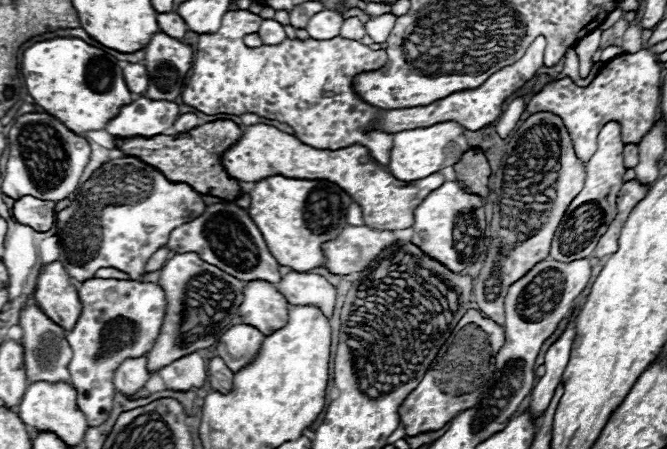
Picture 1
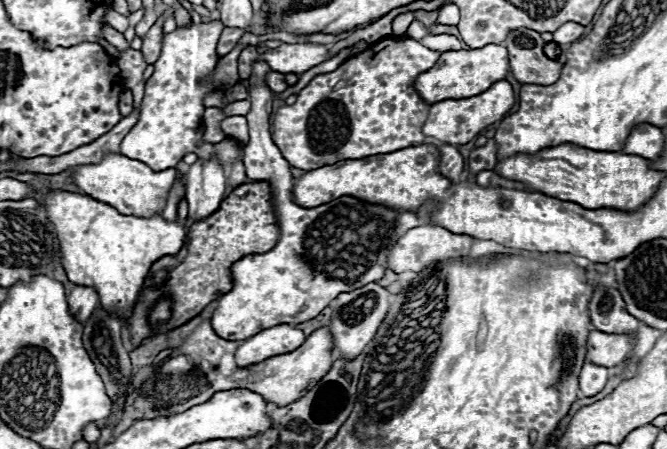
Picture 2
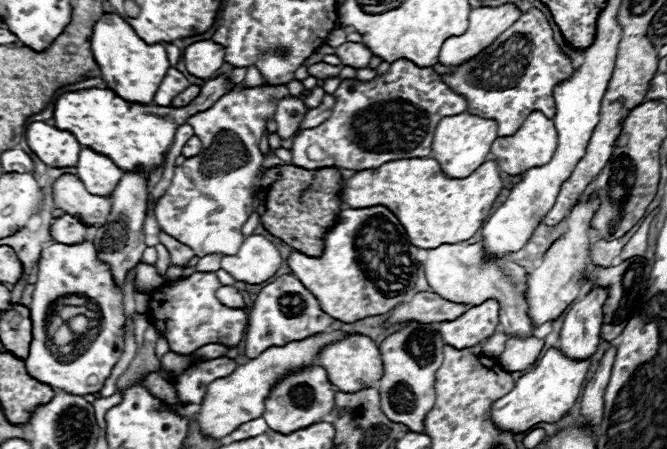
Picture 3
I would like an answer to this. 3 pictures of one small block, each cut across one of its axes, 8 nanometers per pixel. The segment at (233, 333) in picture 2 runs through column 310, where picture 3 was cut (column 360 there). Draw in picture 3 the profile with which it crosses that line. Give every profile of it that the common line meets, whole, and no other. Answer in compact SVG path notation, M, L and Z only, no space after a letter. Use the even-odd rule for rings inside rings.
M370 206L370 208L346 208L338 216L340 220L336 222L334 228L326 232L324 238L324 252L322 256L306 256L298 250L292 250L288 258L288 266L312 294L316 294L322 310L326 314L332 314L332 318L340 318L344 322L356 322L366 316L376 316L392 310L396 304L402 302L406 292L414 288L416 276L418 276L418 260L416 252L418 248L410 244L402 224L398 218L384 206Z

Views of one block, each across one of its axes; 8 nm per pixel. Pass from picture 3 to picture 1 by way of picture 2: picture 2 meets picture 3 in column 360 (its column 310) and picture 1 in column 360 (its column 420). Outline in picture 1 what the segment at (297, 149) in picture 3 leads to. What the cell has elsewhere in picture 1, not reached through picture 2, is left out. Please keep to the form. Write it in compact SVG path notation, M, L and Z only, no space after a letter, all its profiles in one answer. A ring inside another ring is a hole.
M228 10L222 18L220 28L214 34L200 34L196 52L193 56L192 76L188 84L182 90L184 104L204 112L204 114L258 114L262 118L278 120L294 128L296 138L300 138L304 144L316 146L316 148L344 148L350 144L362 144L368 148L372 158L380 164L390 162L390 150L392 150L392 134L386 132L362 132L362 128L380 112L376 106L366 104L360 100L352 90L352 78L356 74L378 70L388 62L386 50L370 50L370 46L364 46L356 40L348 40L342 36L330 38L330 40L298 40L298 38L286 38L282 44L276 46L258 46L248 48L244 44L244 36L257 33L262 19L259 15L252 14L248 10Z

